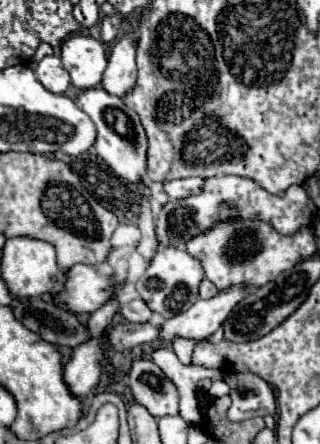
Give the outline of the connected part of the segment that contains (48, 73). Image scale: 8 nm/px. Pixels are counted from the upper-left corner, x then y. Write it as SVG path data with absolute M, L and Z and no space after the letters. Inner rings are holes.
M56 55L44 57L36 67L38 81L52 93L64 93L70 87L70 75L62 67L62 61Z

